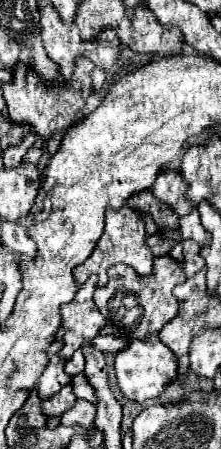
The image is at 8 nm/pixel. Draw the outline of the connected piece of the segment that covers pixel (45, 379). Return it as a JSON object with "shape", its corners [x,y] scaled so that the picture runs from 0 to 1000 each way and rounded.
{"shape":[[[244,759],[217,777],[217,817],[199,822],[199,831],[181,835],[181,849],[172,849],[172,884],[190,893],[226,889],[253,871],[271,871],[281,862],[317,857],[326,853],[326,840],[290,831],[290,800],[271,795],[271,777],[281,777],[281,759]]]}

